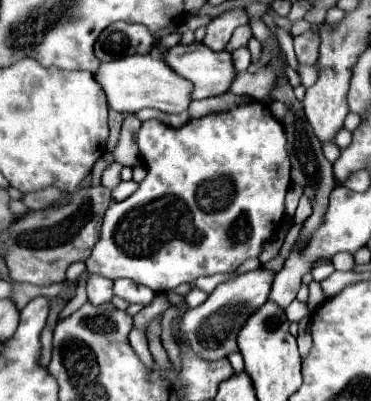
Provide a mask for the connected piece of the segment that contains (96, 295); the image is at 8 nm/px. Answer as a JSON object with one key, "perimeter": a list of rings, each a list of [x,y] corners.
{"perimeter":[[[90,275],[86,291],[88,291],[88,301],[92,305],[104,305],[112,301],[112,281],[108,281],[106,277]]]}

